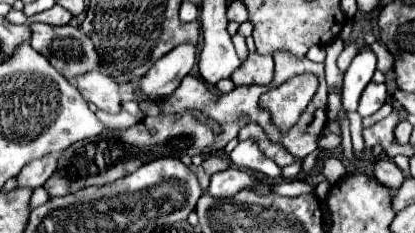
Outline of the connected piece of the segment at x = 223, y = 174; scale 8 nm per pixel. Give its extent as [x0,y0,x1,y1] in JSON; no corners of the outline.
[207,167,259,197]

